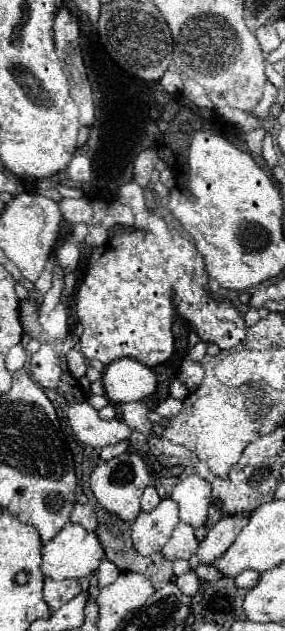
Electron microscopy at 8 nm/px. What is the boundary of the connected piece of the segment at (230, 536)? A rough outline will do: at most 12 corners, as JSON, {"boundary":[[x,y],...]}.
{"boundary":[[250,514],[220,518],[198,546],[198,558],[212,564],[224,554]]}

